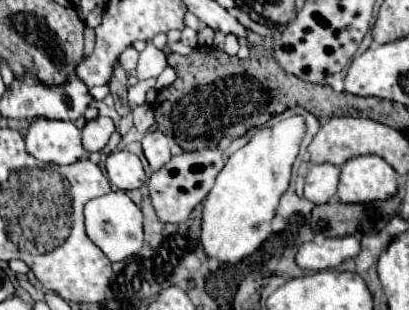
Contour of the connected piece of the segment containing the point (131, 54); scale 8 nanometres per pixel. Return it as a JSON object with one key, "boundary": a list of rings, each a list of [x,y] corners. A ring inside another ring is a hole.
{"boundary":[[[127,47],[121,55],[119,55],[119,65],[125,71],[133,71],[137,67],[137,59],[139,59],[139,51],[135,47]]]}

